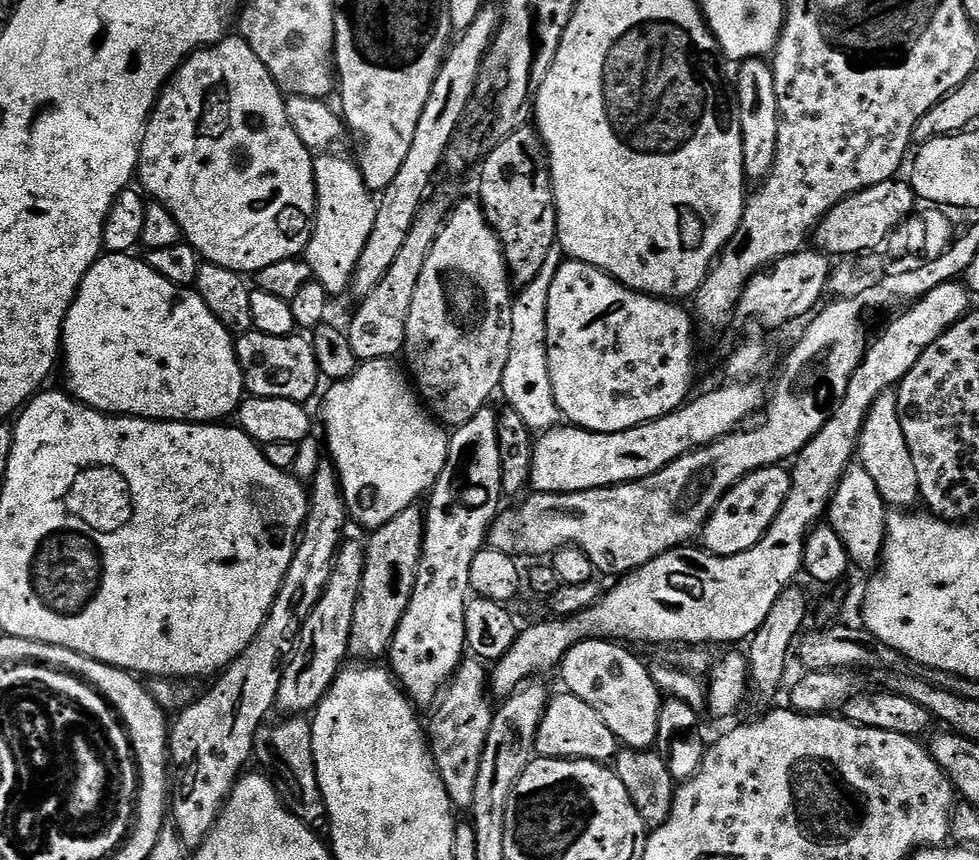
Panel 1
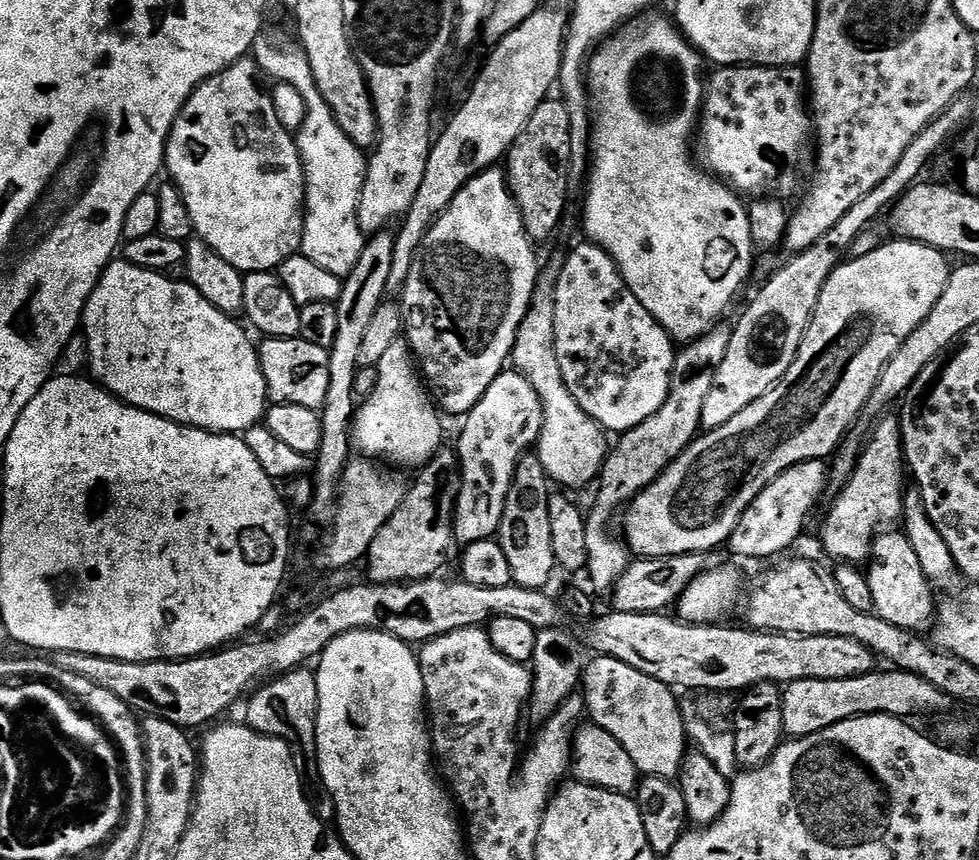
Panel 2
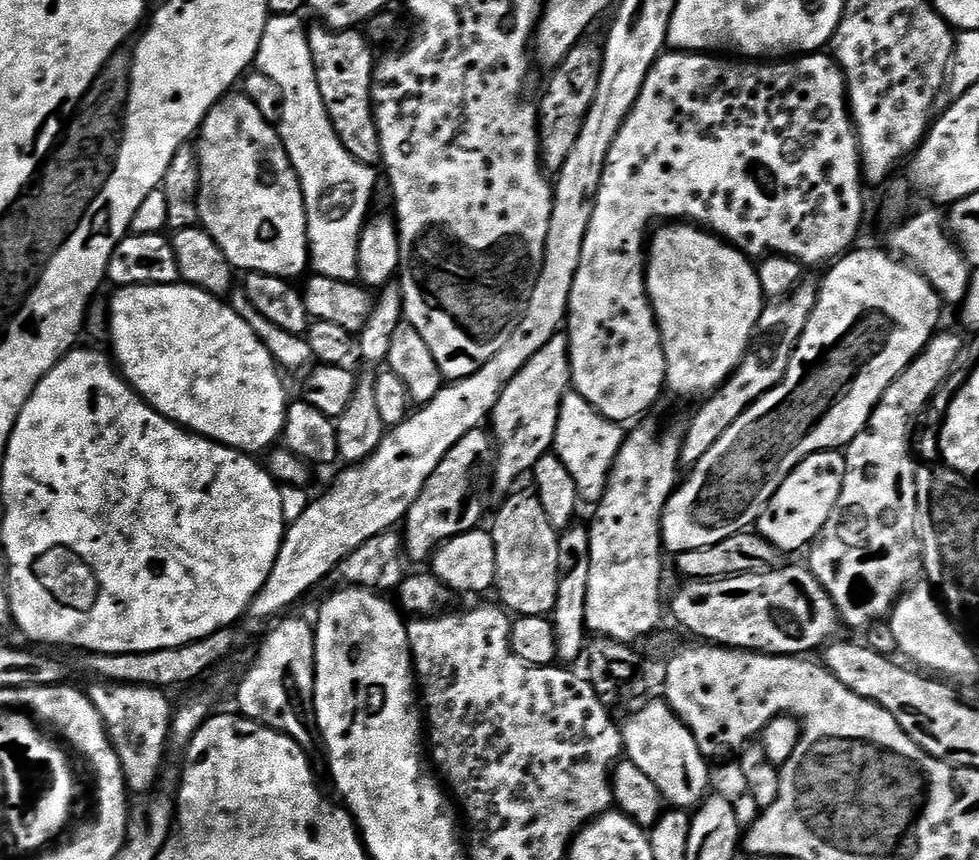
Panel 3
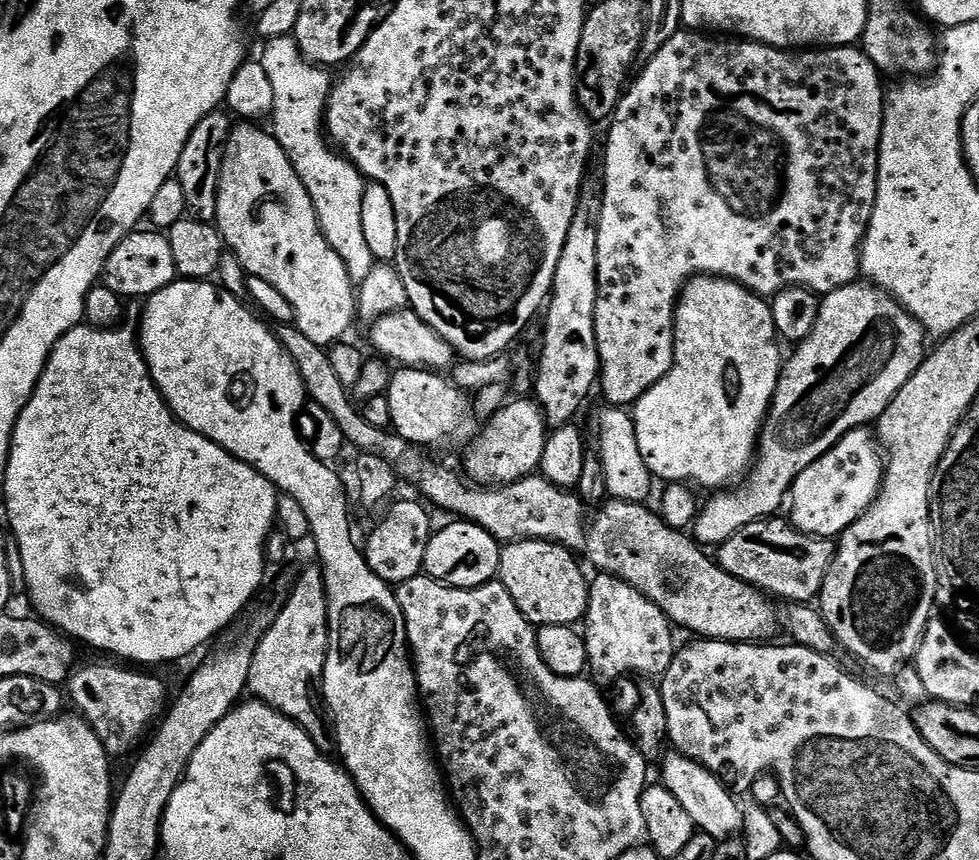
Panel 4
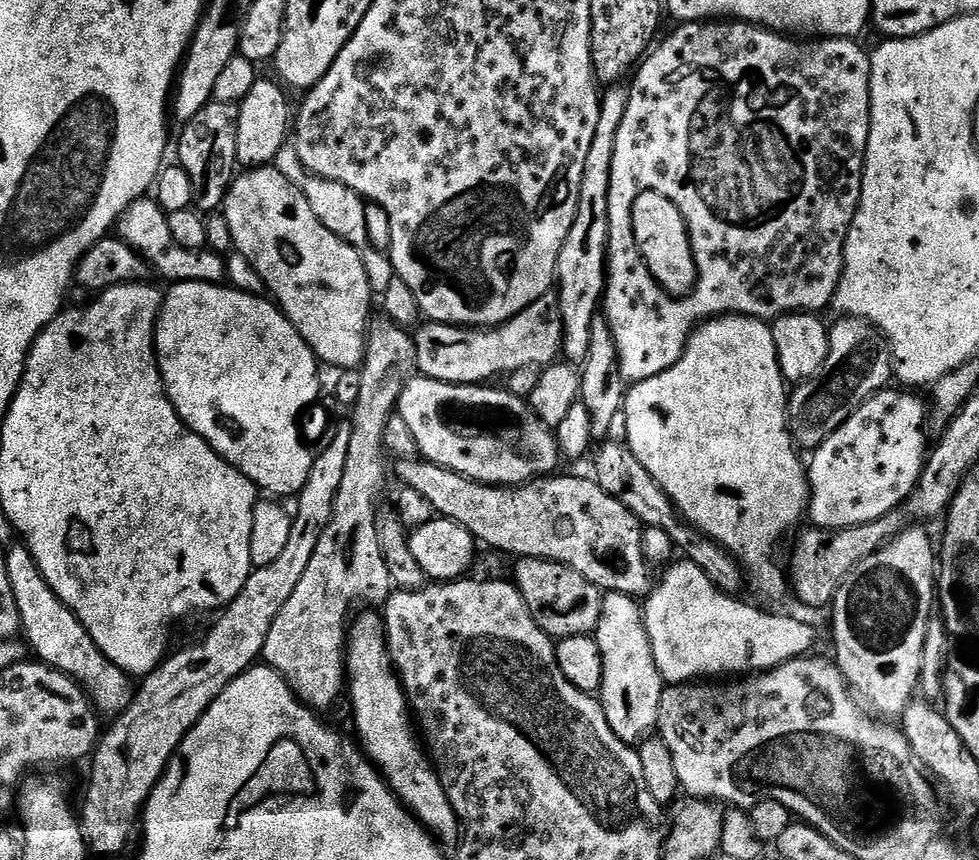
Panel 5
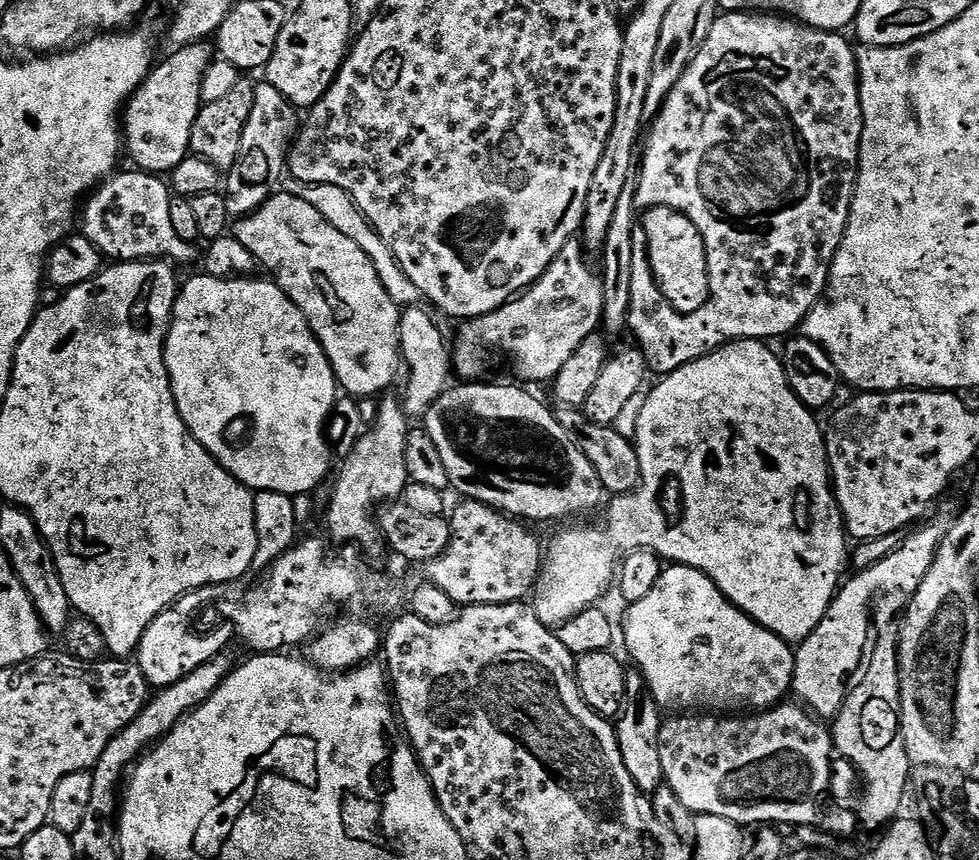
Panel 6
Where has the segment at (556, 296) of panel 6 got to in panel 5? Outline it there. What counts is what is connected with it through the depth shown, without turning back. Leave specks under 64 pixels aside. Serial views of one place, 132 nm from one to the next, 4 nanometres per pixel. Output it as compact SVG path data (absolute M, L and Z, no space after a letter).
M547 299L538 300L518 313L513 320L487 330L425 323L425 328L414 336L415 371L426 378L447 384L484 386L495 381L492 380L495 376L508 376L523 368L547 368L559 357L563 345L563 325L559 321L559 311L548 303Z

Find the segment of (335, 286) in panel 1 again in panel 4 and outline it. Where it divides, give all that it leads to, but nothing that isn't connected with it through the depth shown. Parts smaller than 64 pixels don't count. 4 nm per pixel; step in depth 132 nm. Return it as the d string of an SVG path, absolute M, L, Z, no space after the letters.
M279 36L263 46L264 53L259 53L258 59L270 78L270 86L274 88L271 131L284 147L298 178L302 178L310 194L320 232L344 263L348 275L353 281L359 282L374 265L370 247L362 234L361 213L362 202L366 199L366 180L347 156L330 147L322 131L324 109L334 83L333 77L328 77L321 65L305 60L292 36Z

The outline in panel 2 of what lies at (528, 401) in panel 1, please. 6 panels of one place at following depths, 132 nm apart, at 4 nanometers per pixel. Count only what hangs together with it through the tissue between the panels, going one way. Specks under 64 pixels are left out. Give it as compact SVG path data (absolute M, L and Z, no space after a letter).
M563 253L556 254L545 268L543 265L539 271L532 304L527 310L522 326L519 327L510 358L513 367L523 373L534 386L543 404L543 428L536 443L536 455L549 479L568 489L582 488L599 477L610 444L606 442L608 436L604 429L578 406L570 390L566 389L562 370L559 369L558 352L554 341L554 293L556 280L566 260L567 257Z

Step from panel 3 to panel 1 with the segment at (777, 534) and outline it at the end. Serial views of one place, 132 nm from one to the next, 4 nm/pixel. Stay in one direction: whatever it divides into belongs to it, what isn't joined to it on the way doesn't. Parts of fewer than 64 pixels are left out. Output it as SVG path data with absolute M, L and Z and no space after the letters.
M784 466L760 468L742 478L721 498L712 512L712 517L704 523L704 551L714 556L733 556L750 550L750 546L754 546L766 534L778 510L782 510L791 489L792 473Z

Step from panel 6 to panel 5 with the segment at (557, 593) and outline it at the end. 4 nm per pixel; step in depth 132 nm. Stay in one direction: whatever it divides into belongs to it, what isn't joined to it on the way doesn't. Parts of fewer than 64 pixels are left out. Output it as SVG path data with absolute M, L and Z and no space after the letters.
M729 314L727 316L718 316L715 318L709 318L703 323L699 325L689 335L688 338L688 347L685 348L684 353L680 356L680 361L677 362L674 366L670 366L666 369L662 374L658 374L654 378L650 378L649 380L643 380L641 384L633 384L631 387L627 389L626 395L624 397L624 402L622 405L622 424L624 420L624 432L628 437L626 437L626 443L628 445L628 449L632 451L634 454L634 458L638 460L646 468L649 474L652 475L656 479L656 485L662 489L668 496L668 501L672 503L672 507L676 509L677 513L691 527L695 528L697 532L702 532L704 535L709 536L711 540L716 541L716 543L721 544L724 548L728 549L729 552L732 553L733 556L736 557L737 560L740 561L743 571L747 573L749 577L752 576L756 579L756 588L761 592L764 596L769 596L772 600L780 600L784 596L784 576L786 580L786 572L779 568L776 565L776 543L779 542L780 539L783 538L784 535L787 534L791 528L796 528L800 524L800 519L803 521L805 519L807 510L808 510L808 497L810 495L808 490L808 473L806 471L805 461L802 459L800 461L801 453L798 451L797 445L794 443L792 439L792 434L790 431L790 421L788 419L788 401L790 399L789 389L784 389L786 387L786 381L784 379L784 375L782 374L782 370L780 369L780 363L778 362L778 354L776 353L776 343L774 342L774 334L772 333L771 327L765 321L757 320L755 316L738 316L735 314Z

